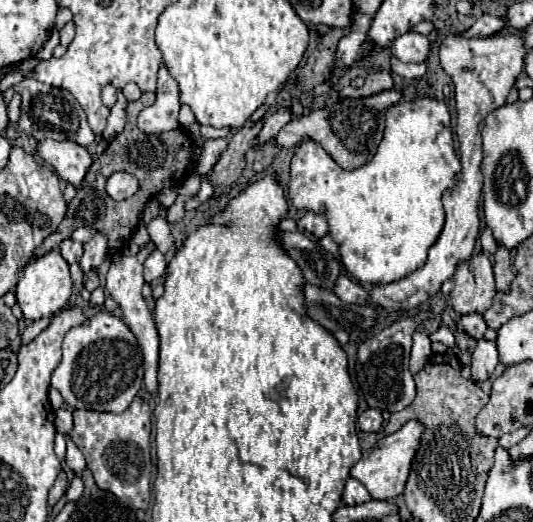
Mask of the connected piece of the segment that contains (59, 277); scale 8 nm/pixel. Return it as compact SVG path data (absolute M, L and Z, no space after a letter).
M51 250L49 254L37 258L33 264L27 264L19 282L17 282L17 304L23 310L25 320L35 322L41 318L49 318L55 312L59 312L65 302L71 298L73 292L73 282L69 274L69 264L63 260L63 256L57 250Z

